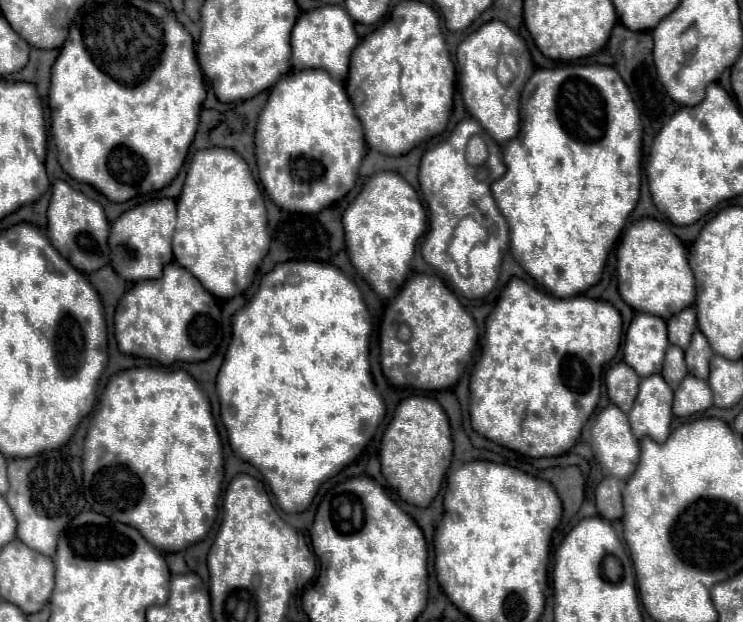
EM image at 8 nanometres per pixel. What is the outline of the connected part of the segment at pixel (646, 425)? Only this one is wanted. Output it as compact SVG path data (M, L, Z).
M660 374L640 380L640 392L628 412L628 420L638 440L646 436L656 442L668 438L672 422L672 388Z

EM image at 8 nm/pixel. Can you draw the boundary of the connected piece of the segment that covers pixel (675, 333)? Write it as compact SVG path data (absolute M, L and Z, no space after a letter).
M686 308L668 320L668 340L680 348L688 348L692 332L696 330L696 310Z

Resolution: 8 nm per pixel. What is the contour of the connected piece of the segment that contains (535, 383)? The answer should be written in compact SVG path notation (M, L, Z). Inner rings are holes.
M512 276L510 282L506 284L502 296L496 303L496 312L488 316L488 322L486 322L486 336L484 336L484 348L482 348L482 354L478 358L478 362L474 364L474 370L472 370L472 378L470 378L470 422L472 422L472 428L504 446L504 448L510 448L514 452L522 452L524 456L530 456L530 458L544 458L544 456L560 456L564 452L568 452L576 440L580 438L580 432L582 432L582 426L586 424L586 420L590 418L590 414L594 412L598 400L600 400L600 380L602 380L602 366L614 358L614 354L618 352L618 346L620 346L620 336L622 336L622 318L620 318L620 312L606 300L594 300L585 294L574 296L574 298L554 298L534 286L530 286L528 282L524 282L522 278L516 278Z

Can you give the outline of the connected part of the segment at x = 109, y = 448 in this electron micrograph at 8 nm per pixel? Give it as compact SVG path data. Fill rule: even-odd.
M137 367L124 370L114 374L108 380L108 386L100 398L100 408L94 414L94 418L90 420L88 426L88 434L84 440L84 454L82 454L82 470L84 470L84 496L88 500L88 504L92 506L92 510L106 514L112 520L120 520L122 524L134 526L150 544L154 544L158 550L162 552L178 552L198 540L202 540L210 526L214 524L214 518L218 514L218 498L220 498L220 488L222 488L224 478L224 458L222 451L222 443L212 412L210 412L210 404L204 398L198 382L183 369L158 368L158 367Z

